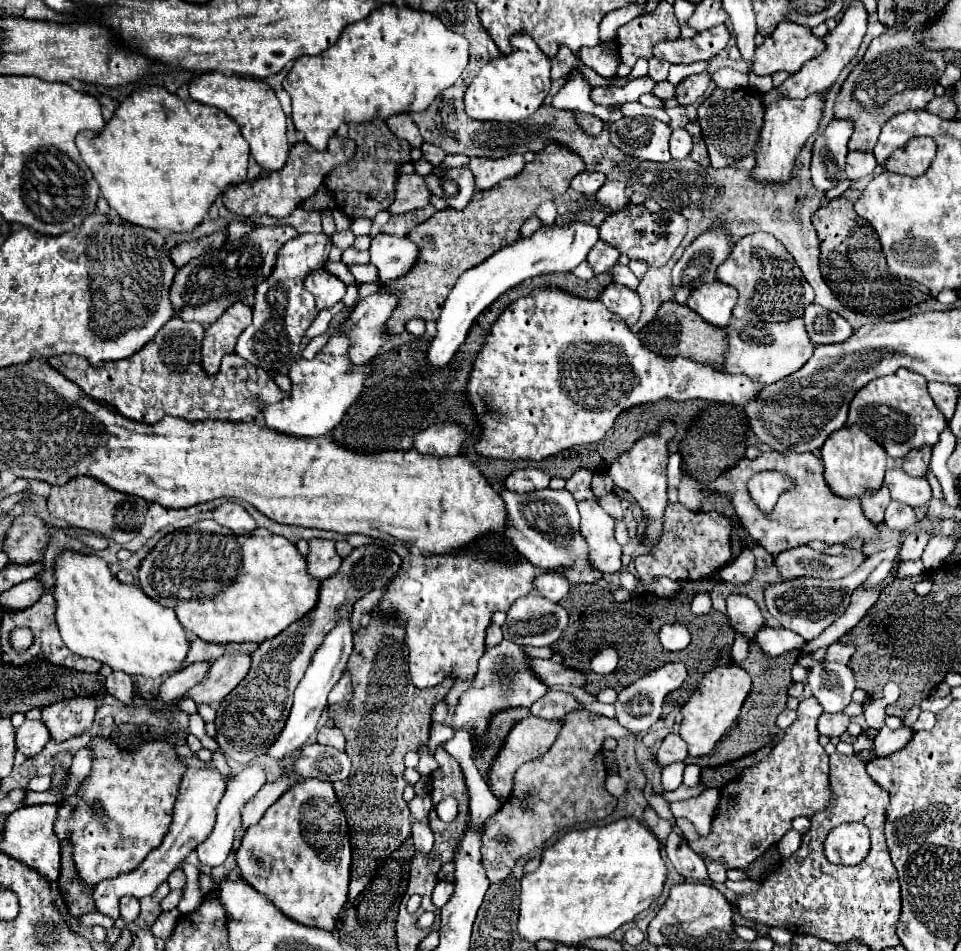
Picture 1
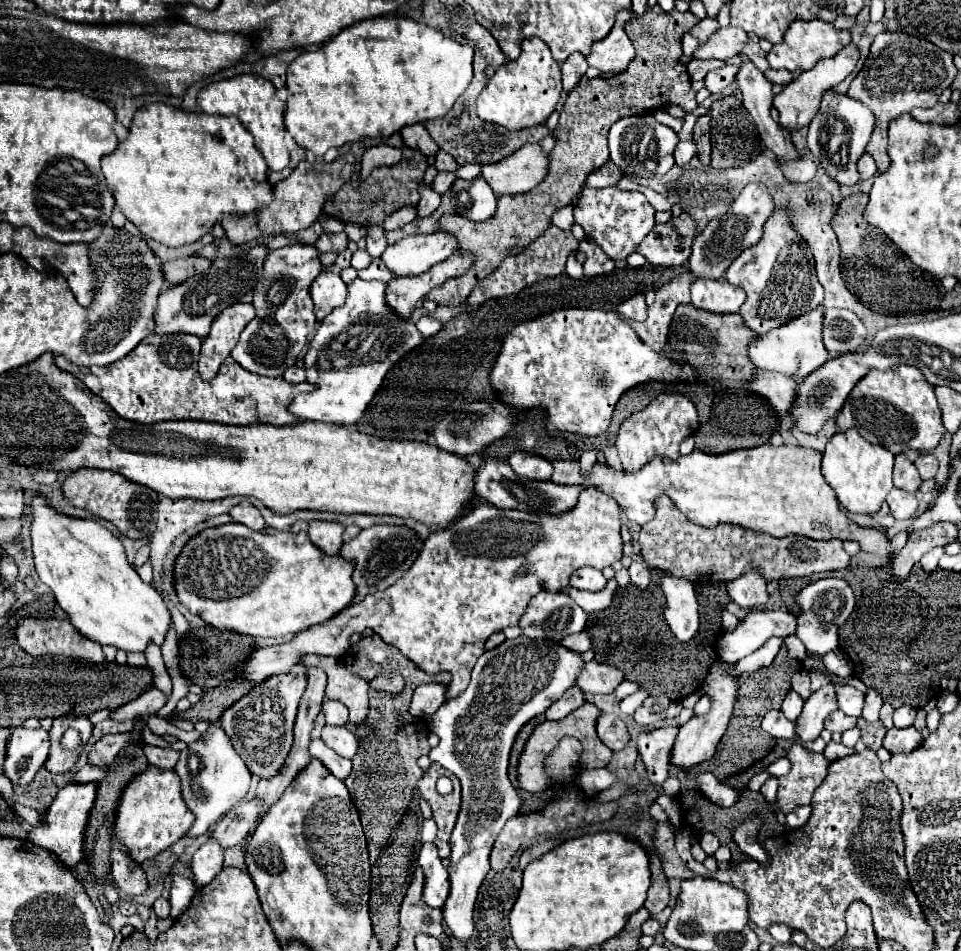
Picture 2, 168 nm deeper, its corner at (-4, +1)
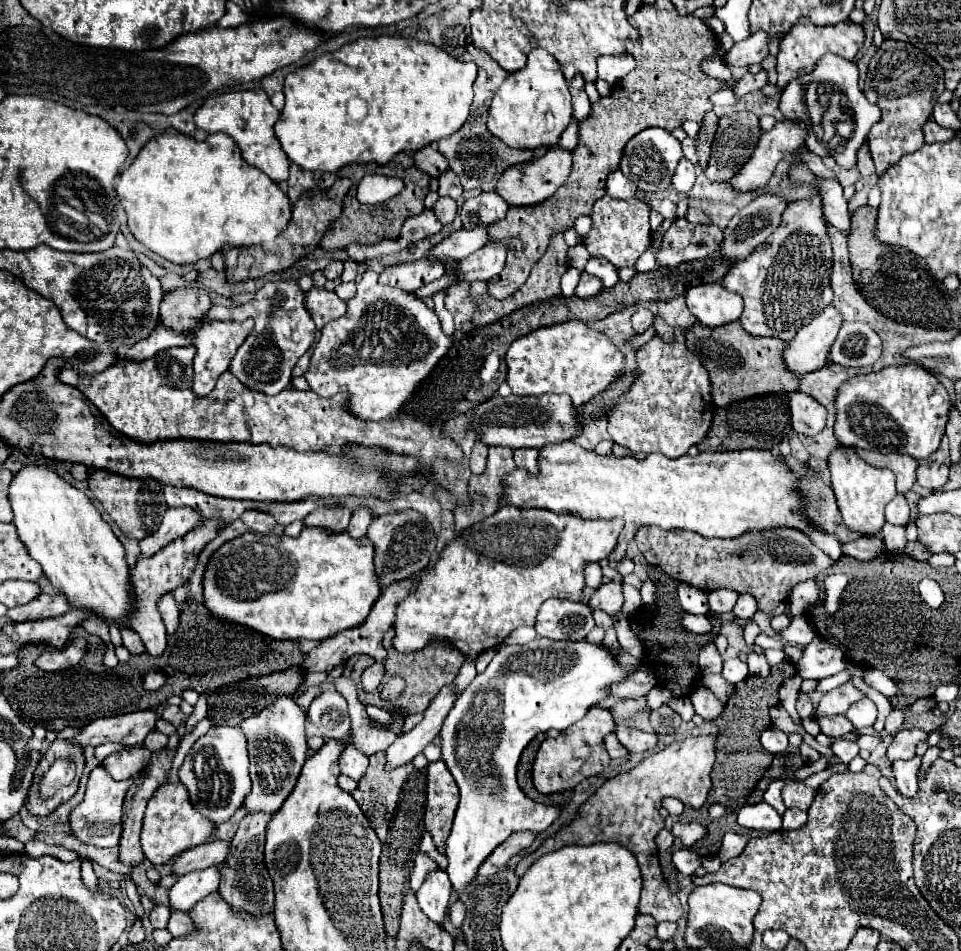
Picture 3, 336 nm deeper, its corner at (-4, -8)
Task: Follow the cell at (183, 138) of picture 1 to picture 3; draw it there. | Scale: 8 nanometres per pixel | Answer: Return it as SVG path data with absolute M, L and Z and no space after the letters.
M178 130L152 136L134 162L120 174L116 198L126 210L128 228L136 240L176 264L194 264L200 258L210 258L224 244L254 246L272 242L290 220L290 202L284 192L262 170L248 166L240 158L240 150L236 150L236 142L226 134L208 134L206 142L196 142Z

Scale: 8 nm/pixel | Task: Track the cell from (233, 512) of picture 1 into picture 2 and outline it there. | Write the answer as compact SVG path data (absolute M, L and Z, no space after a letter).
M242 501L242 503L234 505L232 511L230 511L230 515L234 517L234 521L244 523L246 527L256 529L256 531L260 531L266 525L264 519L262 519L262 515L260 515L260 511L252 503L248 503L248 501Z

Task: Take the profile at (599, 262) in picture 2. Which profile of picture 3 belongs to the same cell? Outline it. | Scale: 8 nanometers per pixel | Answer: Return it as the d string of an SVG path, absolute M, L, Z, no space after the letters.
M582 272L582 278L580 278L580 284L576 288L576 296L580 298L590 298L594 294L598 294L602 290L602 280L592 276L592 274L586 274Z

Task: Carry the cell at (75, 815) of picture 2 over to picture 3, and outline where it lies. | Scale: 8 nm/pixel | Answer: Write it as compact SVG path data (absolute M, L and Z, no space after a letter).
M102 766L92 770L88 784L86 784L84 800L76 808L72 808L72 812L70 812L70 818L68 818L70 834L76 836L80 842L92 844L96 848L118 846L118 838L120 838L120 830L122 830L122 824L120 824L122 802L124 802L124 796L126 796L132 782L134 782L132 778L124 780L124 782L112 780L110 774Z

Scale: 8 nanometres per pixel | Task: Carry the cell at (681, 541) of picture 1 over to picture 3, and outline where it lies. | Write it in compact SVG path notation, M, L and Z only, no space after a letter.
M658 526L640 528L634 536L638 550L650 564L662 568L670 578L696 586L700 590L730 588L736 592L748 592L758 600L762 612L772 612L782 602L790 588L798 582L816 578L834 566L832 558L820 552L808 536L798 530L770 530L770 532L748 532L734 540L704 538L696 532L686 530L662 530Z

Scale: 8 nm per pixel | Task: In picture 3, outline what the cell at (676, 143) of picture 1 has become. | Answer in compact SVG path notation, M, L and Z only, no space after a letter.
M682 158L678 162L678 166L676 166L674 176L672 176L672 186L678 192L688 192L692 188L692 184L694 184L694 178L696 178L696 174L694 174L692 162L688 158Z

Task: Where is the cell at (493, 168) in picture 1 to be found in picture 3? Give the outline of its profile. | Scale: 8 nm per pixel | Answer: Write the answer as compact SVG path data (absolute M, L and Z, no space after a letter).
M550 148L544 156L534 158L532 162L510 166L496 184L496 194L500 194L510 206L528 206L536 202L544 202L550 198L568 178L572 168L572 154L562 148Z

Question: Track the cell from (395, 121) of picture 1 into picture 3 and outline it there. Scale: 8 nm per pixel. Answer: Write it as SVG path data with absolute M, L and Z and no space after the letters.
M430 144L414 152L414 164L416 164L422 172L426 172L428 176L436 176L436 178L438 178L444 170L448 170L446 158L444 158L434 146L430 146Z

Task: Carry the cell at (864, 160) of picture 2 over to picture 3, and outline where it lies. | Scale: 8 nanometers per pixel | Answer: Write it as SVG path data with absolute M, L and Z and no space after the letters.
M864 144L860 148L860 154L858 154L858 172L864 176L864 178L870 178L874 174L874 162L872 162L872 156L868 152L868 144Z

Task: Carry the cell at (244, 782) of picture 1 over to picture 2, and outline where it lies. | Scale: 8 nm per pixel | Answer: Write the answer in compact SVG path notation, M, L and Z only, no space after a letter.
M206 841L194 855L192 855L192 875L194 875L194 883L198 887L208 885L222 869L224 865L224 851L220 849L220 845L216 845L216 841Z

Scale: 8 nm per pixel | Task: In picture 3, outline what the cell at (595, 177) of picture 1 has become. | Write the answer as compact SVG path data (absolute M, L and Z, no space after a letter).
M616 170L606 180L606 194L612 196L612 198L628 200L628 198L636 196L636 184L630 182L620 170Z

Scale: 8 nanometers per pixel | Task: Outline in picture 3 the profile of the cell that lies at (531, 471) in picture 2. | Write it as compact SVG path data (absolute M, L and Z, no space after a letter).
M520 448L514 452L514 462L518 468L524 468L528 474L538 474L538 450L536 448Z

